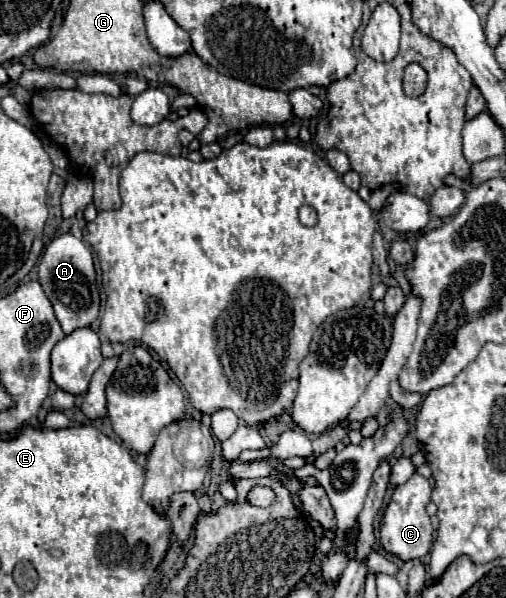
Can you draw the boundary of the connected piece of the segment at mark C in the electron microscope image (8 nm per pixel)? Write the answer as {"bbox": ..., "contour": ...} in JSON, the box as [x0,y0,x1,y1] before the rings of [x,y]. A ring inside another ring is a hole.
{"bbox":[380,473,434,561],"contour":[[[414,473],[406,483],[394,487],[392,497],[384,509],[382,521],[380,521],[380,545],[386,549],[386,553],[400,557],[402,561],[422,559],[428,555],[432,543],[434,543],[434,529],[430,523],[430,517],[426,513],[426,505],[430,503],[432,487],[426,477]]]}

